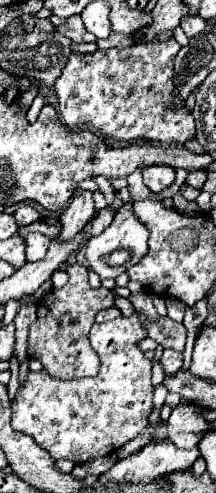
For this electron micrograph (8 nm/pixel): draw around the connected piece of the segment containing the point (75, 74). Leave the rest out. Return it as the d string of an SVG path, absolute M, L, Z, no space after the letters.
M175 38L161 44L135 44L129 48L109 48L97 50L93 54L71 54L67 58L67 66L61 76L55 80L55 92L59 100L59 112L63 122L71 130L79 128L99 128L103 134L113 136L117 140L153 140L163 146L183 146L187 140L195 138L195 122L185 106L177 110L171 104L177 100L173 88L173 60L179 52L179 44Z

